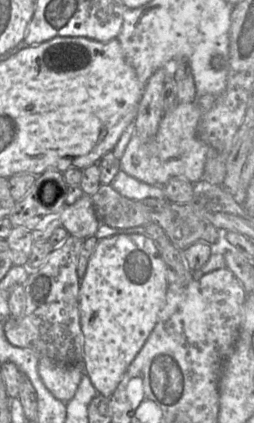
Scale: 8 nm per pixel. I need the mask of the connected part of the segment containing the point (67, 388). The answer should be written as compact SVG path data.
M40 357L38 373L51 394L58 400L67 403L75 395L81 378L84 375L82 365L58 365L49 358Z

